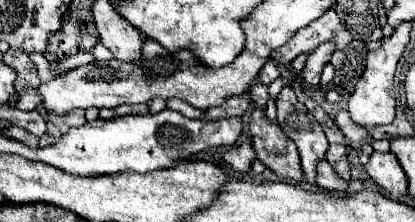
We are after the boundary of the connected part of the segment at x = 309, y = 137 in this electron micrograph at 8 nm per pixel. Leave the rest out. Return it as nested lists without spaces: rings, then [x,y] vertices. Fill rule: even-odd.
[[[283,86],[275,102],[277,124],[295,142],[301,156],[305,180],[309,184],[315,184],[315,166],[325,158],[327,152],[327,138],[323,134],[323,128],[319,128],[319,122],[309,116],[307,108],[297,100],[291,86]]]

